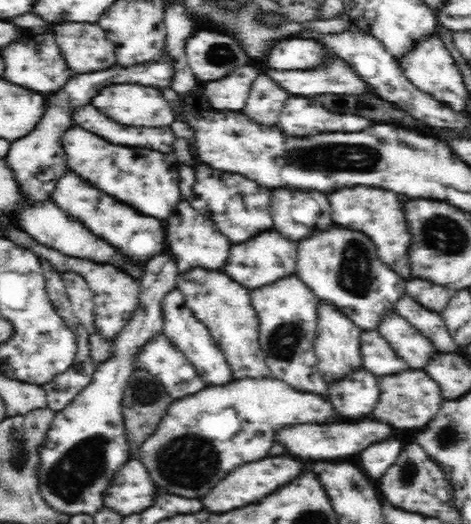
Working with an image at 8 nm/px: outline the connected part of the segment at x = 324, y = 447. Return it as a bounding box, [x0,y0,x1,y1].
[277,419,403,459]

